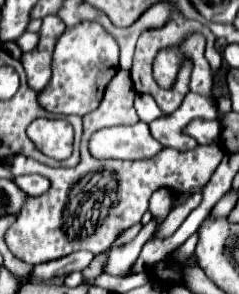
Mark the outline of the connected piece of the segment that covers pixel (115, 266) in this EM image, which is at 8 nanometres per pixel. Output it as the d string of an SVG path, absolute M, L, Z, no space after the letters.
M150 219L150 223L146 223L142 227L142 231L128 245L124 245L120 249L114 249L110 253L110 259L108 259L108 265L106 265L106 273L116 275L116 277L130 275L130 271L132 271L132 267L134 267L134 263L136 263L136 259L138 259L138 255L140 255L140 251L144 247L144 243L152 237L154 229L156 229L156 221Z

